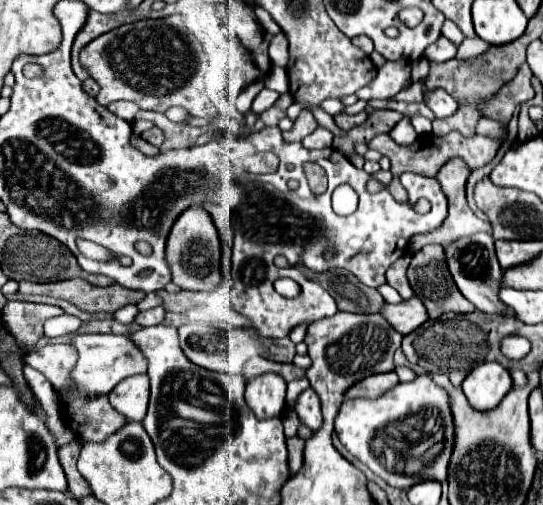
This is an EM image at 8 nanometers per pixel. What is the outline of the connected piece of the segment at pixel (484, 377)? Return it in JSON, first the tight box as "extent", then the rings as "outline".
{"extent":[463,362,511,412],"outline":[[[485,362],[463,380],[463,392],[469,404],[481,412],[493,410],[511,386],[511,374],[499,362]]]}

